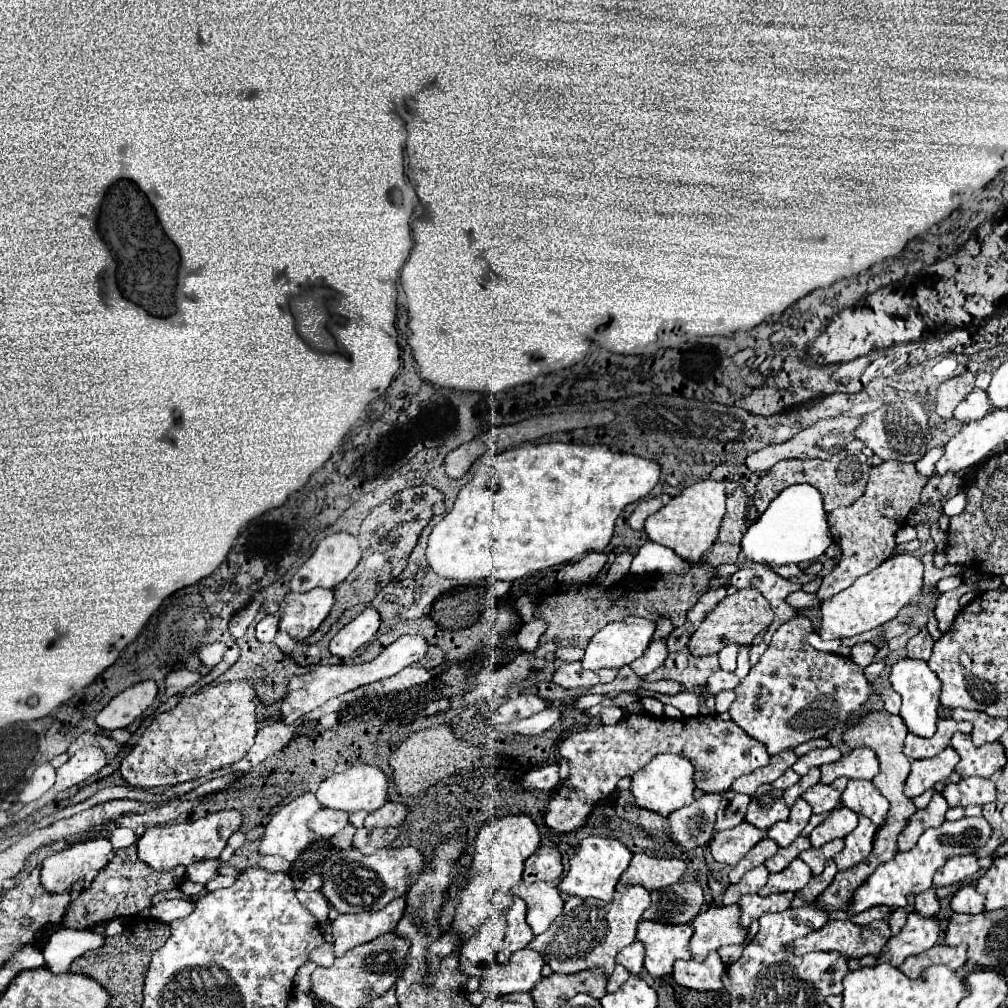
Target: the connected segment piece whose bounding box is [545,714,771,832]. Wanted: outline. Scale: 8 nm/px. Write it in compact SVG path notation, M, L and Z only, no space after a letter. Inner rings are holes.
M627 714L615 726L599 726L591 730L573 732L561 742L561 758L571 762L569 778L553 794L545 824L555 832L577 830L593 804L615 792L617 782L625 776L639 772L653 756L671 752L689 756L697 766L695 786L703 792L727 792L737 776L749 774L761 766L769 764L767 748L747 736L733 720L721 720L719 716L695 716L671 720L667 716L647 716L647 714Z

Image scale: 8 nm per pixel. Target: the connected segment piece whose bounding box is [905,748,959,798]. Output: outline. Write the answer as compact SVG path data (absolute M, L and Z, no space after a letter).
M945 748L931 760L913 760L911 774L905 782L905 796L915 798L925 790L933 788L937 782L947 780L959 762L959 754L953 748Z

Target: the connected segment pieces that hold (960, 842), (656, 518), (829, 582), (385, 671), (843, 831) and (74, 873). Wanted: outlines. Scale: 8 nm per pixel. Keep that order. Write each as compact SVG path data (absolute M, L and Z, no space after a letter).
M983 816L961 818L957 822L945 820L941 826L925 830L913 850L899 852L893 860L879 866L867 878L867 882L853 894L853 904L851 904L849 912L863 912L871 906L891 906L891 908L905 906L907 904L907 894L921 894L921 892L925 892L933 886L933 880L931 880L933 874L941 866L945 866L945 862L951 856L975 854L979 848L983 848L987 844L991 834L993 834L993 828L989 826L989 822Z
M701 480L685 488L679 496L675 496L667 506L663 506L657 514L649 516L645 522L645 532L649 528L649 538L661 546L675 550L681 558L699 564L705 552L709 552L717 540L719 526L725 514L725 486L715 480Z
M885 460L879 466L871 468L871 476L865 486L865 492L857 502L829 512L827 516L829 530L835 544L839 544L843 556L841 556L841 562L835 566L835 570L823 578L823 584L817 592L819 600L827 600L835 596L837 592L845 590L859 576L871 572L873 568L877 568L881 562L885 562L891 556L893 548L897 546L895 532L907 522L909 512L919 504L919 494L925 482L927 478L917 474L915 464Z
M405 634L405 636L397 638L393 644L389 644L377 658L373 658L369 662L361 662L361 664L327 664L327 666L317 664L307 674L299 674L299 676L291 678L289 688L287 688L287 696L283 698L283 706L281 706L283 720L287 724L291 724L297 718L301 718L303 714L319 708L323 702L327 702L327 700L331 700L335 696L341 696L341 694L345 694L349 690L359 688L359 686L377 682L381 678L395 676L403 668L419 662L427 654L427 650L429 650L429 642L423 636Z
M837 808L833 810L833 814L823 820L817 828L813 828L813 832L809 834L811 846L813 848L821 848L823 844L835 840L835 838L845 838L853 828L857 826L857 814L851 812L849 808Z
M105 836L75 842L71 848L63 848L63 850L59 850L59 852L55 852L43 860L41 884L47 892L61 894L61 892L69 890L71 884L75 884L77 880L83 880L89 872L99 872L107 862L111 862L111 858L113 858L113 846Z

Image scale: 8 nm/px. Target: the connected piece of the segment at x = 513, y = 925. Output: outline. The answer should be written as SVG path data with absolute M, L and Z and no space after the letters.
M521 898L513 900L513 904L505 916L507 916L507 932L505 932L503 948L497 954L497 960L501 964L507 964L509 956L515 950L527 948L527 944L533 940L533 930L525 922L525 902Z

